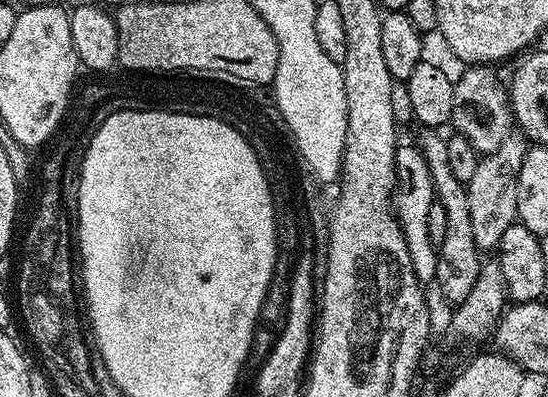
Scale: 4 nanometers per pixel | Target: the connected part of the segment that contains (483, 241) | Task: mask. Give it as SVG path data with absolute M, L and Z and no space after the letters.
M513 132L501 140L492 154L484 154L477 164L477 172L466 182L467 195L469 196L469 217L473 224L473 240L477 242L480 252L494 251L498 247L501 236L505 236L505 228L512 226L517 221L517 176L521 176L521 164L525 160L529 143L522 133Z

